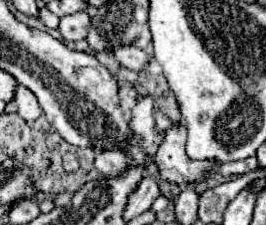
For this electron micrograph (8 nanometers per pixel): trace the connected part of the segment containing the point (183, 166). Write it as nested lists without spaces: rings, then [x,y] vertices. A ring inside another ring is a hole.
[[[173,126],[171,130],[167,130],[167,136],[155,154],[155,162],[159,166],[161,178],[167,182],[191,184],[201,180],[205,172],[217,166],[215,162],[209,160],[203,162],[191,160],[185,154],[185,140],[187,140],[187,130]]]

